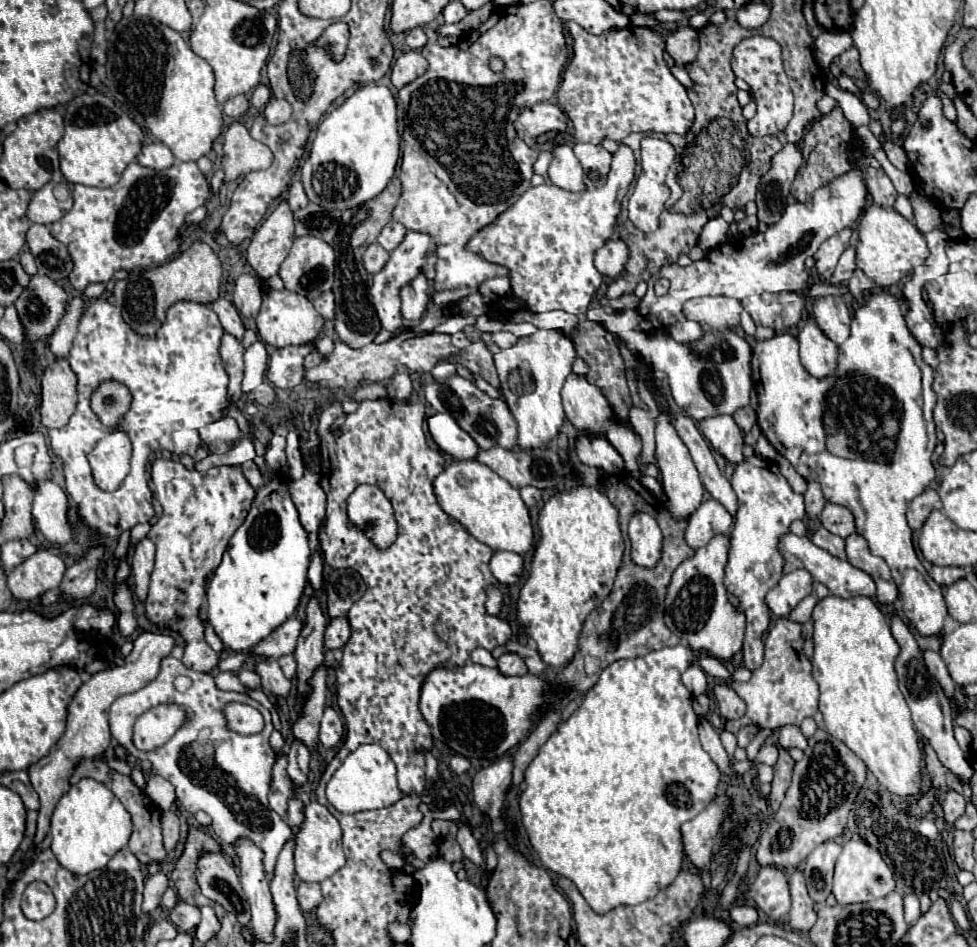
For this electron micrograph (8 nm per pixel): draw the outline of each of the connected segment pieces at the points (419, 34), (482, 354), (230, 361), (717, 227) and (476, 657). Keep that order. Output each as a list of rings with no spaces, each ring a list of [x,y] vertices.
[[[412,28],[406,32],[406,44],[412,48],[412,50],[420,50],[424,44],[426,44],[426,34],[422,28]]]
[[[472,342],[468,348],[460,352],[460,362],[470,368],[474,374],[480,374],[490,386],[500,388],[500,380],[496,374],[496,366],[492,354],[484,346],[484,342]]]
[[[224,332],[222,336],[222,346],[220,346],[220,356],[222,356],[222,362],[224,362],[224,368],[230,376],[230,384],[228,384],[228,390],[230,390],[230,402],[236,402],[242,398],[242,378],[244,378],[244,346],[240,344],[240,340],[236,340],[232,334]]]
[[[714,218],[714,220],[708,220],[708,224],[704,226],[700,238],[698,238],[698,246],[708,252],[720,244],[724,244],[728,240],[728,230],[730,230],[730,224],[722,218]]]
[[[478,648],[478,650],[474,650],[472,654],[470,654],[470,658],[472,658],[472,662],[476,662],[476,664],[482,664],[482,666],[490,666],[490,668],[496,668],[496,658],[488,652],[488,650],[482,650],[482,648]]]

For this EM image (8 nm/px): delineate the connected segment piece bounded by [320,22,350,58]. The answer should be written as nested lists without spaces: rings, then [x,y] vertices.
[[[336,22],[336,24],[332,24],[332,26],[326,30],[326,34],[320,38],[320,42],[332,46],[334,58],[342,58],[342,54],[344,54],[344,50],[346,50],[348,36],[350,36],[348,26],[346,26],[344,22]]]

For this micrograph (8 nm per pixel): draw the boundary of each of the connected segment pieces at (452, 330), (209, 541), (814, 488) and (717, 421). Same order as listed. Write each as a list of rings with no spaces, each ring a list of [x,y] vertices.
[[[453,316],[435,327],[434,332],[453,335],[462,331],[466,326],[472,326],[477,320],[476,316]]]
[[[164,458],[152,464],[152,482],[164,514],[148,534],[156,544],[156,564],[144,602],[146,614],[160,628],[170,628],[184,636],[186,650],[182,662],[190,670],[210,672],[218,666],[220,654],[204,640],[204,624],[198,618],[198,606],[202,604],[210,570],[220,564],[222,554],[234,532],[242,526],[256,492],[236,466],[216,466],[208,472],[196,472],[186,470],[180,462]]]
[[[814,480],[808,482],[808,490],[804,492],[804,500],[806,500],[806,512],[808,512],[808,516],[816,518],[822,512],[824,504],[826,504],[818,482],[814,482]]]
[[[714,416],[706,418],[700,424],[700,432],[710,440],[710,444],[732,464],[738,464],[744,460],[742,444],[744,434],[734,422],[732,416]]]

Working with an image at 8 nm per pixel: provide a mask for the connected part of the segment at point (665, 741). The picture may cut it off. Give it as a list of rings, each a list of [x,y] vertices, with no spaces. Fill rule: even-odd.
[[[678,644],[672,648],[662,648],[662,650],[650,652],[642,658],[618,660],[618,662],[610,664],[606,670],[602,670],[598,684],[590,690],[584,704],[558,728],[556,734],[552,734],[546,740],[546,744],[540,748],[538,756],[530,762],[528,770],[526,770],[524,780],[528,786],[520,796],[520,812],[522,812],[522,824],[528,832],[530,844],[548,870],[552,870],[560,876],[566,876],[576,884],[576,888],[580,890],[580,894],[584,896],[584,900],[596,914],[608,914],[610,910],[614,910],[618,906],[636,906],[644,900],[654,898],[660,890],[670,886],[674,882],[674,878],[678,876],[678,872],[682,870],[682,862],[684,862],[684,842],[682,842],[680,826],[684,822],[696,818],[716,796],[718,782],[720,782],[720,770],[700,744],[698,716],[692,708],[692,694],[682,684],[682,674],[692,662],[694,662],[694,652],[688,646]]]

